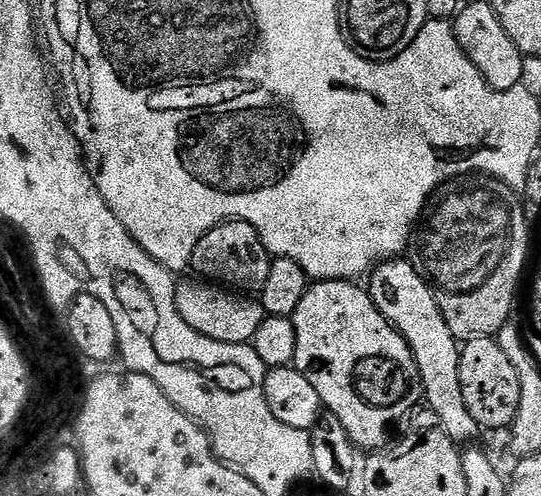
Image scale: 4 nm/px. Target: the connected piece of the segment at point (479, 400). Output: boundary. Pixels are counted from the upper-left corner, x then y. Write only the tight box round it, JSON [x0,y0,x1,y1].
[459,337,520,432]

